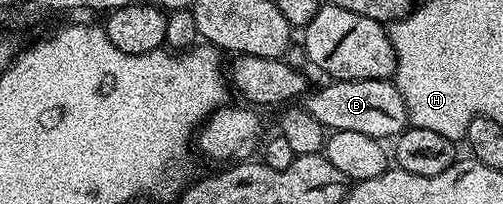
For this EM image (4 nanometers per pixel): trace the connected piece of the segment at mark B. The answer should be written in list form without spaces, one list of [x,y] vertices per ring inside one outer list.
[[[340,79],[327,84],[319,91],[311,90],[304,99],[304,110],[316,117],[322,127],[330,131],[364,133],[383,141],[393,140],[406,130],[408,116],[397,83],[390,79]]]

